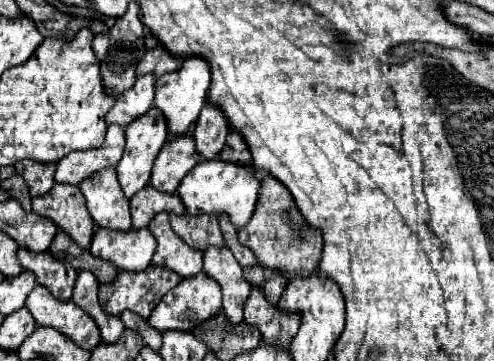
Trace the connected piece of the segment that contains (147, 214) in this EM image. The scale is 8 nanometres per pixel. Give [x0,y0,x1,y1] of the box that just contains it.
[131,186,185,228]

